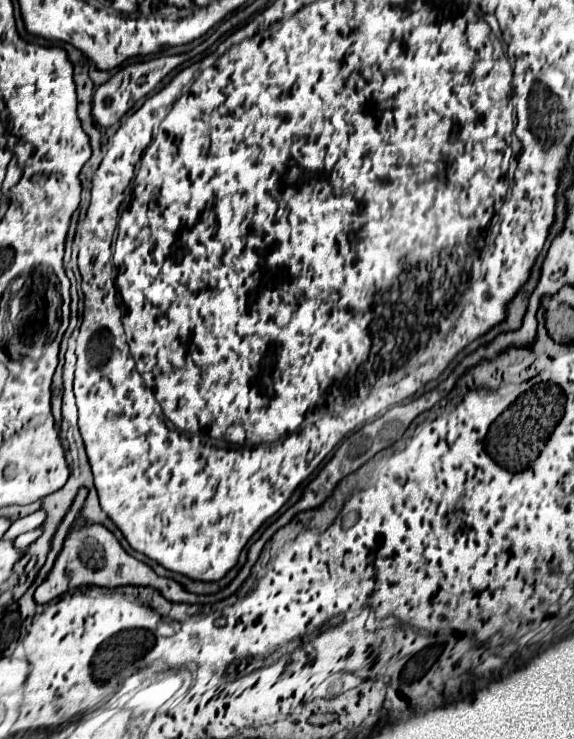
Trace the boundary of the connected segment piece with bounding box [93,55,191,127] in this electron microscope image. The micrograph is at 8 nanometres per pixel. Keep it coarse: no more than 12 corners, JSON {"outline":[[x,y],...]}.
{"outline":[[189,55],[129,63],[93,95],[99,127],[115,125]]}

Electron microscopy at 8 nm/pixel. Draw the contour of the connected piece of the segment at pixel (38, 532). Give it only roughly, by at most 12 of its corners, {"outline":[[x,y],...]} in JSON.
{"outline":[[42,528],[23,533],[14,546],[24,551],[42,535]]}

